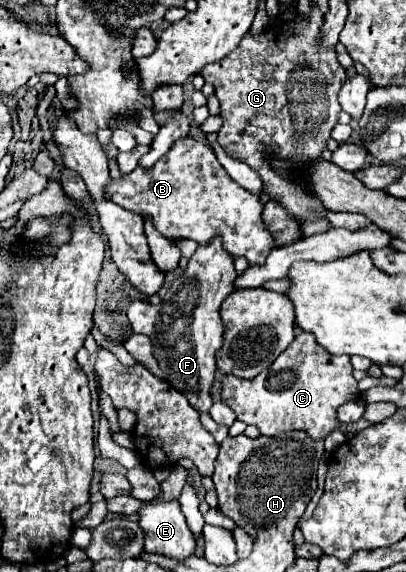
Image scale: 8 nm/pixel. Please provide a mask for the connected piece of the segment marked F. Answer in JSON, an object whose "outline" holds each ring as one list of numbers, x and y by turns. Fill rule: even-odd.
{"outline":[[221,236,199,246,189,260,185,278,177,286,169,286,163,302,149,304,145,300,131,300,127,318,133,332,141,332,153,342,153,356,159,362,161,372,169,384,177,388,189,404,199,412,209,412,213,406,211,386,215,380,215,354,223,344,225,326,221,324,221,304,235,290,233,280,237,276,233,268,233,256,225,252]]}

